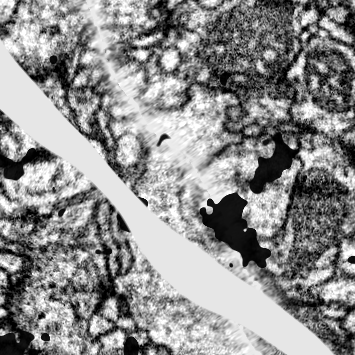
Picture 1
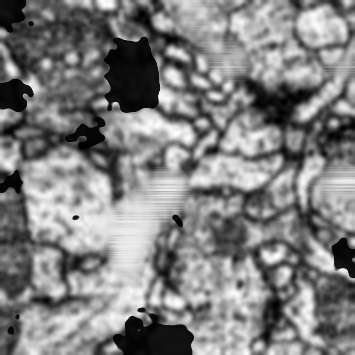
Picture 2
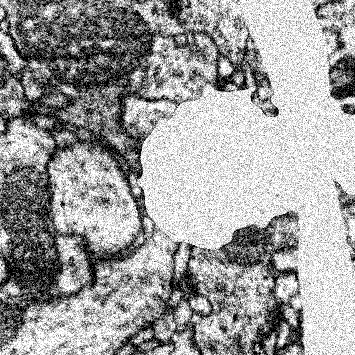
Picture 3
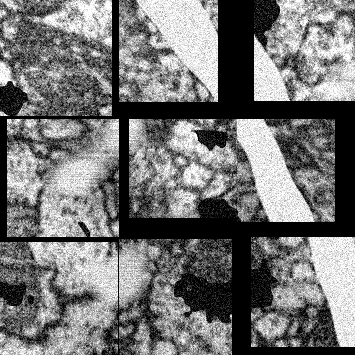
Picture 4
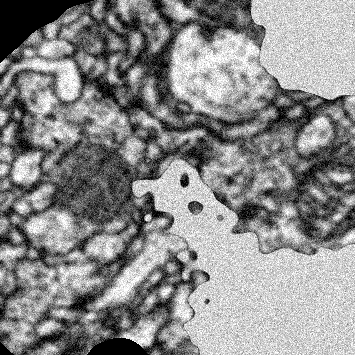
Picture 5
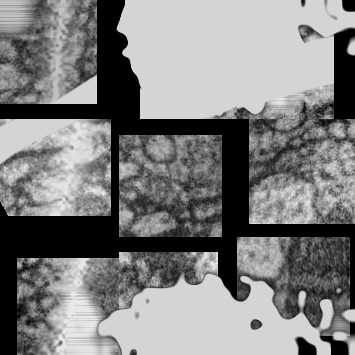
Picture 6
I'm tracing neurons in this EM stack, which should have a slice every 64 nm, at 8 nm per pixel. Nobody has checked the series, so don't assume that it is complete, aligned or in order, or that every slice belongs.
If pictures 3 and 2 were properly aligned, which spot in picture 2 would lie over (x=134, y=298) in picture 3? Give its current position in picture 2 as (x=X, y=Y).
(x=105, y=309)

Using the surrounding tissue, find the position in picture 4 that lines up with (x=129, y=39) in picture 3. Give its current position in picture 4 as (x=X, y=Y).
(x=107, y=70)

